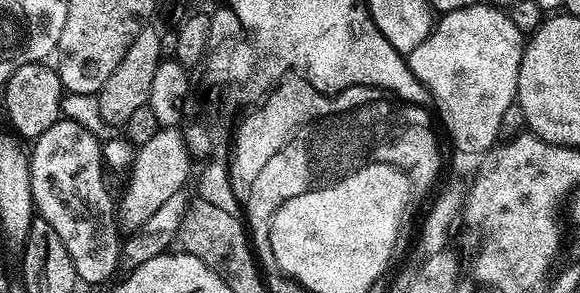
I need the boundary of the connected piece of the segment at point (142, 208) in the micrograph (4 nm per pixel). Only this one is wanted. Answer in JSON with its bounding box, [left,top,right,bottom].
[119,128,191,232]

